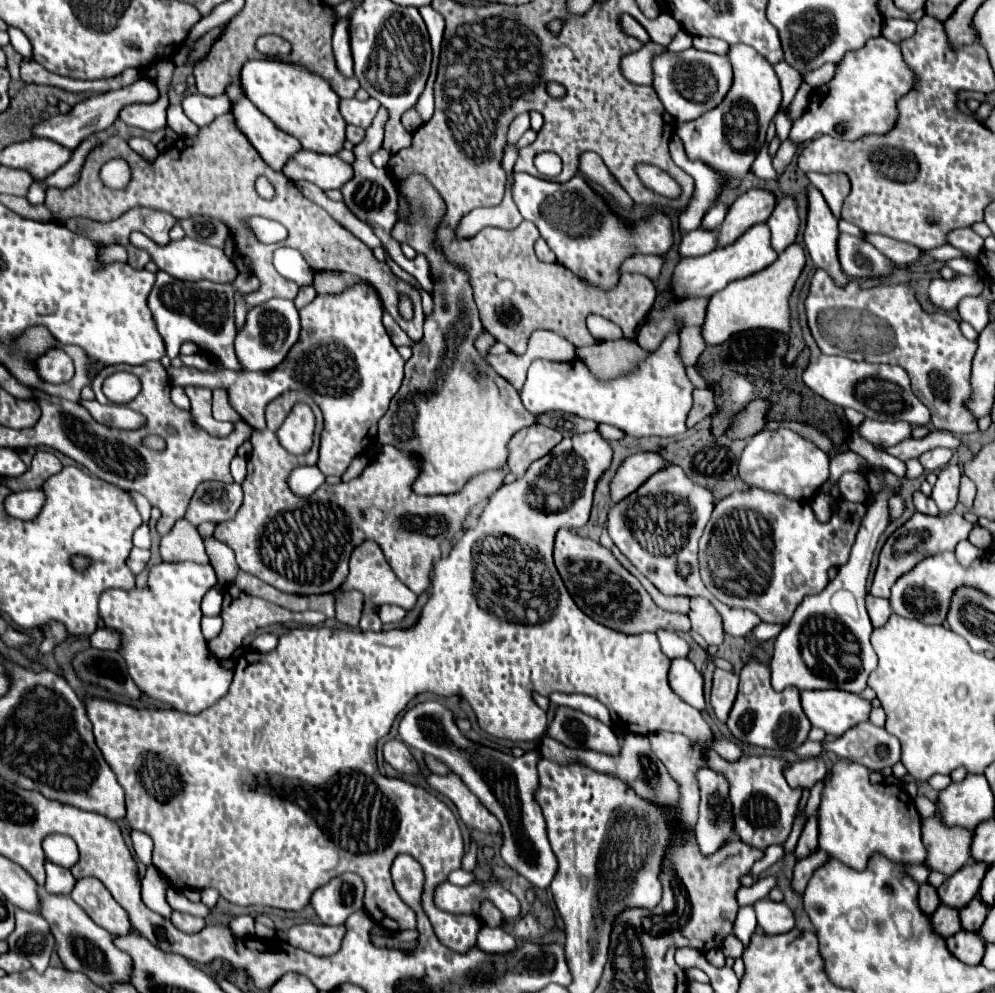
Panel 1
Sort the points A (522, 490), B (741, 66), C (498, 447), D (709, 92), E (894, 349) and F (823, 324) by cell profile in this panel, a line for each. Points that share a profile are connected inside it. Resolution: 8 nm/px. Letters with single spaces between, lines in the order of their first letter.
A
B
C
D
E F

